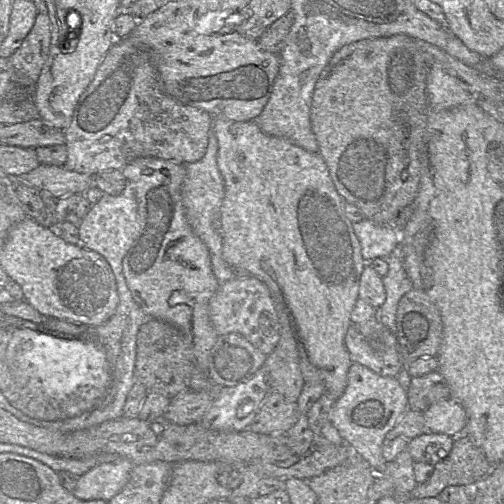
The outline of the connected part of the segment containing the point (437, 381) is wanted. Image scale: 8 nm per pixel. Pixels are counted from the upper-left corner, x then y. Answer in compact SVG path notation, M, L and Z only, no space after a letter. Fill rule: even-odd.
M438 371L413 377L407 396L409 409L419 412L424 412L434 403L451 397L446 381Z

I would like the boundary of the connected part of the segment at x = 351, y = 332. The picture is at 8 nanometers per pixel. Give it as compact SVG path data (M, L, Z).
M376 316L361 324L352 323L345 335L345 346L352 363L366 366L381 376L396 377L403 367L396 334Z

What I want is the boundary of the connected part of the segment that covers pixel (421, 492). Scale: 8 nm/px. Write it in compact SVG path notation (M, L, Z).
M455 437L450 454L438 464L431 477L410 493L410 498L438 497L448 486L473 487L492 469L484 452L467 437Z

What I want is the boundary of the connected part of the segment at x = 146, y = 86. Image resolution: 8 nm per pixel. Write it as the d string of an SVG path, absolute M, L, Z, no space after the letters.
M129 38L116 39L103 61L100 63L94 78L86 90L80 95L74 109L71 123L65 129L68 156L66 163L63 166L71 171L94 176L106 170L122 170L131 160L141 157L160 158L183 165L194 163L199 161L207 151L212 124L213 117L209 113L201 109L184 105L166 93L158 70L146 49L135 45Z

